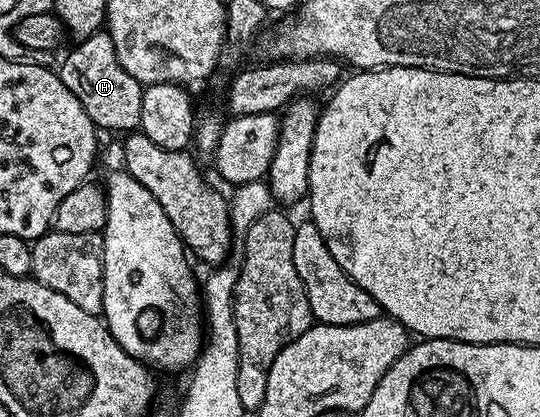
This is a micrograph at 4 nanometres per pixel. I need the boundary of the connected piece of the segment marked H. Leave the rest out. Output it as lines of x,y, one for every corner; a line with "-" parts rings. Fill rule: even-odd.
101,30
79,41
77,48
58,67
60,81
82,102
82,110
92,119
97,129
109,128
112,132
128,134
139,129
142,118
144,88
126,70
122,70
112,39

